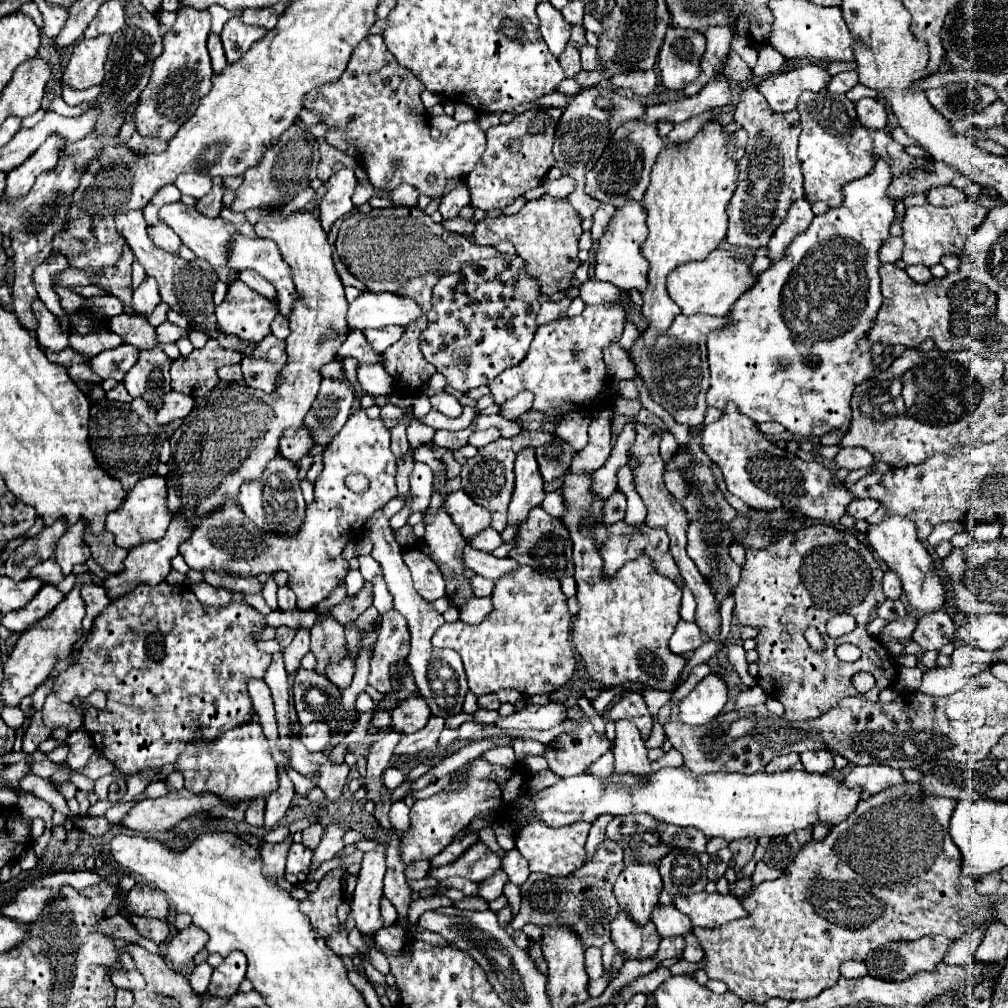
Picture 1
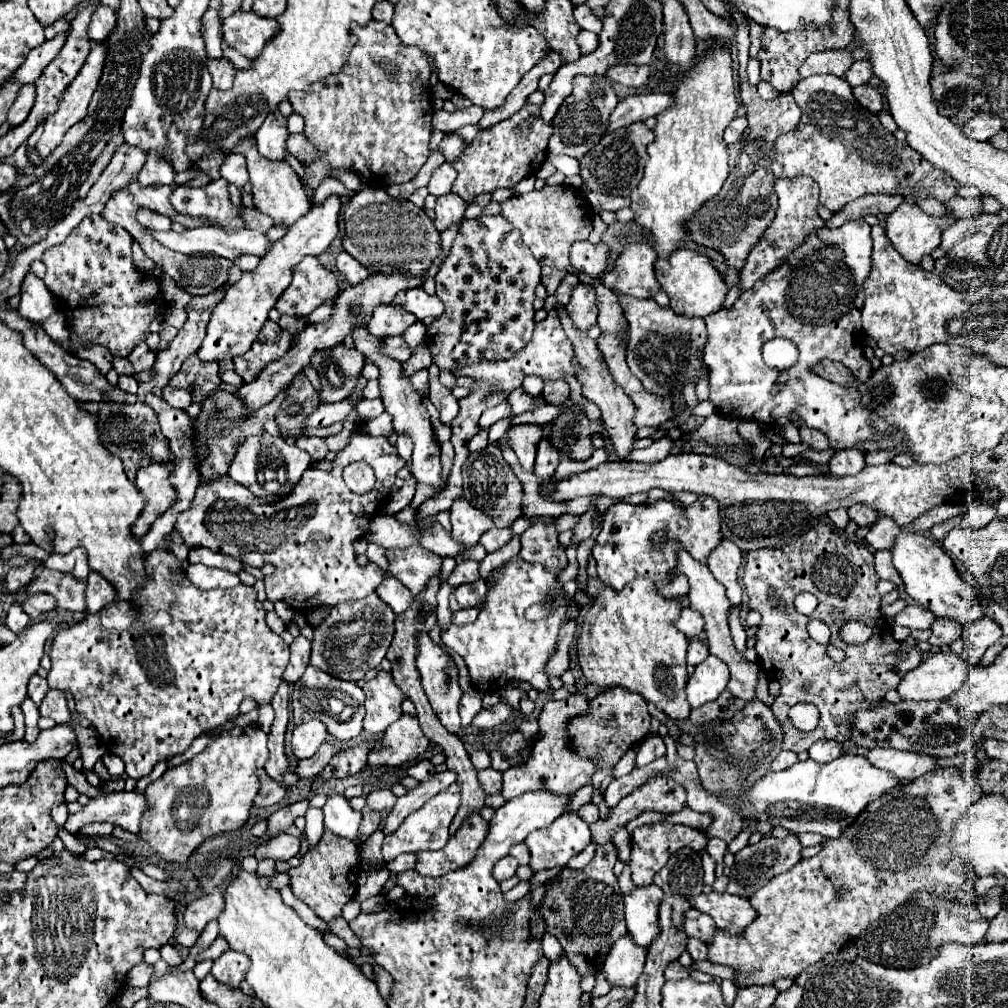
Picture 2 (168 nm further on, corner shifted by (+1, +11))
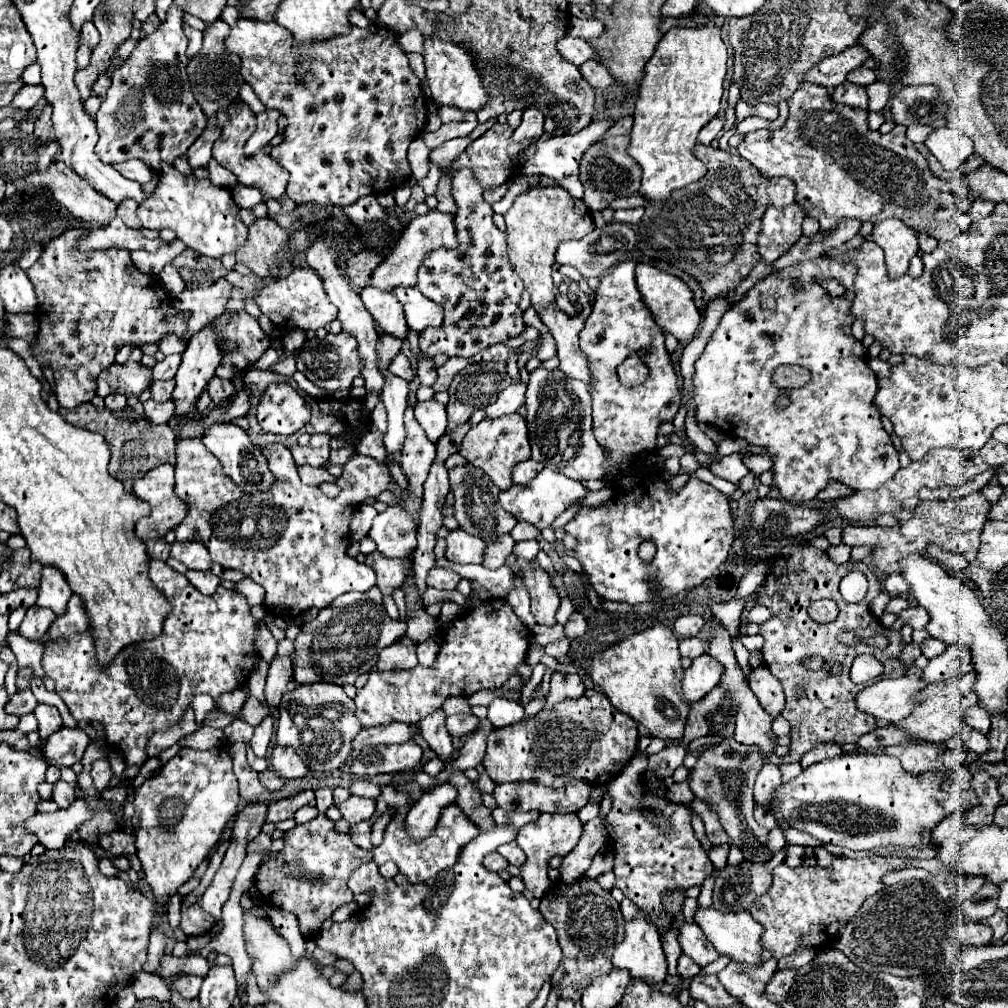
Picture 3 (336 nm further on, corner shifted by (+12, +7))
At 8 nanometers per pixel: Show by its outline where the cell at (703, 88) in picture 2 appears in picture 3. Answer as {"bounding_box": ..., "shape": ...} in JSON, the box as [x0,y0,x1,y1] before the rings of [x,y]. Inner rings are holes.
{"bounding_box":[628,10,728,200],"shape":[[[694,10],[688,16],[696,26],[672,26],[660,40],[654,56],[646,64],[646,76],[634,110],[634,128],[628,154],[642,168],[640,194],[652,200],[664,200],[672,190],[698,182],[706,166],[692,156],[696,136],[704,124],[716,118],[726,76],[728,50],[720,38],[720,28],[710,14]]]}

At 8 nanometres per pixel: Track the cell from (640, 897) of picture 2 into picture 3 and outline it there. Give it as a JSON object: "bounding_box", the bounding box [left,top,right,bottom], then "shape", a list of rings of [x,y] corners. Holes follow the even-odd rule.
{"bounding_box":[614,912,666,988],"shape":[[[642,912],[632,922],[626,922],[626,936],[616,946],[614,968],[628,970],[632,978],[644,980],[658,988],[666,980],[666,956],[662,952],[658,930],[646,922]]]}

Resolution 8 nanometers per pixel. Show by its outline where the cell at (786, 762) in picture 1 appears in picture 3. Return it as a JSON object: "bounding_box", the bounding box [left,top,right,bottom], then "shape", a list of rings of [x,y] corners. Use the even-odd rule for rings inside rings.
{"bounding_box":[754,764,782,806],"shape":[[[764,764],[754,786],[754,802],[760,806],[768,806],[768,800],[772,800],[772,792],[776,792],[780,784],[782,784],[780,768],[776,764]]]}

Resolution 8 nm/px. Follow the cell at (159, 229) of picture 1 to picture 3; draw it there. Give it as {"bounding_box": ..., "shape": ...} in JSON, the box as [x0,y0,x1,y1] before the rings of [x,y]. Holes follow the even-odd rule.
{"bounding_box":[116,200,142,230],"shape":[[[124,200],[124,204],[118,204],[118,208],[116,208],[116,216],[122,218],[122,222],[128,228],[138,228],[140,230],[142,226],[140,226],[140,220],[136,216],[136,208],[138,208],[138,204],[134,200]]]}

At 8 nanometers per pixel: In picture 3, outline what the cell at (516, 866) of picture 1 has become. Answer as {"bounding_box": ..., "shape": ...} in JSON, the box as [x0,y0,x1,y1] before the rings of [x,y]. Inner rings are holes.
{"bounding_box":[498,842,526,866],"shape":[[[516,842],[502,844],[502,846],[498,848],[498,852],[500,852],[510,864],[514,864],[514,866],[522,866],[524,860],[526,860],[526,854],[522,852],[522,848],[520,848]]]}

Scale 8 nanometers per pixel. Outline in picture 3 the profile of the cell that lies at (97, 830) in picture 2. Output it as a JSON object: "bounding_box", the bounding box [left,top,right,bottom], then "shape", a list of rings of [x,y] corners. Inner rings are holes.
{"bounding_box":[100,830,136,856],"shape":[[[116,830],[114,834],[100,836],[100,844],[112,856],[130,856],[130,854],[136,854],[134,836],[128,834],[128,832],[122,832],[122,830]]]}

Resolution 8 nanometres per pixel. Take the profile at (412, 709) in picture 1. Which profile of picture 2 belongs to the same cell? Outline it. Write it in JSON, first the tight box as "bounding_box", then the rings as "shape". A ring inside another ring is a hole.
{"bounding_box":[369,714,429,766],"shape":[[[401,714],[401,718],[383,734],[383,748],[373,750],[369,756],[371,766],[397,766],[417,760],[429,748],[417,716]]]}

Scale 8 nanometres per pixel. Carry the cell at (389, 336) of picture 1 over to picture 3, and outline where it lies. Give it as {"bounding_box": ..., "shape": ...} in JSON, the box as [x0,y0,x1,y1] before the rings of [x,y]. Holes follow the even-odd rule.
{"bounding_box":[360,286,408,338],"shape":[[[368,286],[360,292],[360,298],[362,298],[366,310],[374,316],[374,320],[380,322],[384,332],[388,332],[396,338],[406,336],[408,326],[404,324],[404,310],[392,292],[380,292],[378,288]]]}

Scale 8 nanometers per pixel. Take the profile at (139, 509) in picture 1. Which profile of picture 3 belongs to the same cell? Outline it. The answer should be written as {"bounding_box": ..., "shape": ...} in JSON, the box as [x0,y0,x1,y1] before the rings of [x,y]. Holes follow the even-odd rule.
{"bounding_box":[134,464,188,538],"shape":[[[164,464],[134,482],[134,494],[152,506],[152,514],[136,524],[136,536],[160,538],[188,514],[188,504],[174,494],[174,466]]]}

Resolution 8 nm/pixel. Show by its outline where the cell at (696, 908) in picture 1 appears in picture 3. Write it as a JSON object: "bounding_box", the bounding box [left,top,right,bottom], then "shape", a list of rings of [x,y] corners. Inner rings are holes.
{"bounding_box":[696,908,764,966],"shape":[[[698,908],[696,910],[696,924],[704,930],[706,938],[714,944],[714,948],[722,954],[728,956],[732,962],[738,964],[748,964],[748,966],[762,966],[762,944],[760,938],[764,934],[764,928],[760,922],[756,922],[750,912],[718,912],[714,908]]]}

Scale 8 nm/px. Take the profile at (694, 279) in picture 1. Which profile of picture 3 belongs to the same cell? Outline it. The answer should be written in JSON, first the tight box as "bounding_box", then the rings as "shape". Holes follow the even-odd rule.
{"bounding_box":[636,264,700,342],"shape":[[[638,264],[636,266],[636,286],[642,294],[644,304],[650,308],[654,322],[668,334],[672,334],[678,342],[688,342],[694,338],[698,326],[700,326],[700,312],[694,306],[690,288],[678,280],[676,276],[670,276],[652,264]]]}

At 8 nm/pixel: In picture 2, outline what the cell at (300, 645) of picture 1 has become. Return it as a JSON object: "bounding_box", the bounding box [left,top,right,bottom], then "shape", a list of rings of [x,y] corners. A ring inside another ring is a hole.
{"bounding_box":[283,636,311,682],"shape":[[[297,636],[291,644],[291,658],[283,674],[287,682],[297,682],[303,676],[305,666],[309,664],[309,654],[311,654],[311,642],[303,636]]]}

